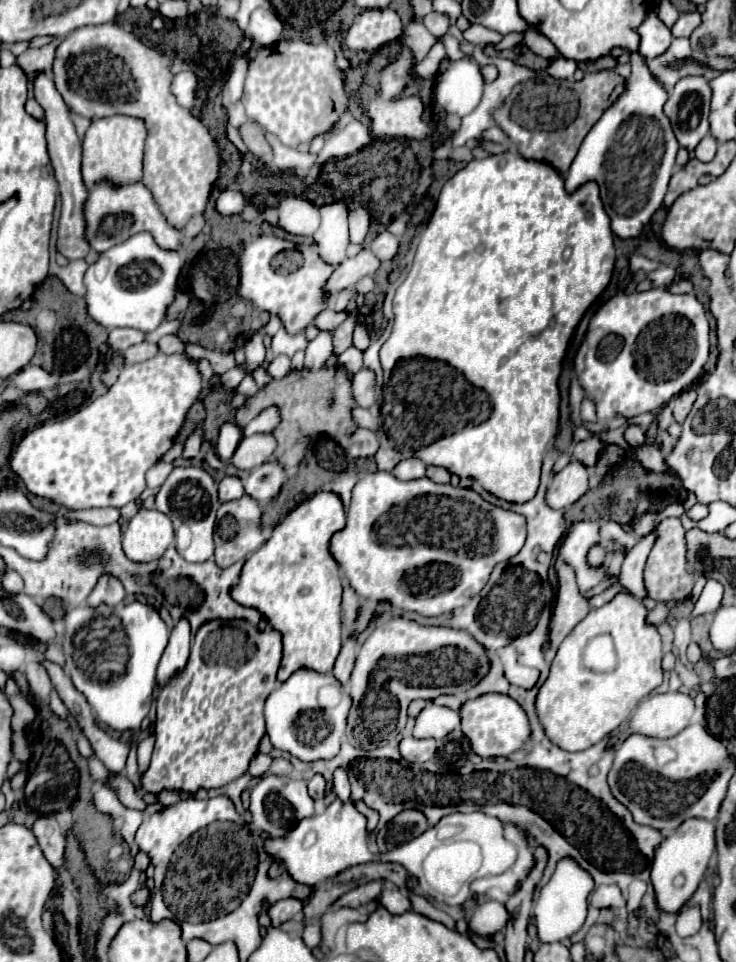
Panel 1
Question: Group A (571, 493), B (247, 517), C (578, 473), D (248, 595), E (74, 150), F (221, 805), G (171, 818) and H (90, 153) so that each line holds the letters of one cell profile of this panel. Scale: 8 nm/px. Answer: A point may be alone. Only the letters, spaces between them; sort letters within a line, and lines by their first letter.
A C
B
D
E
F G
H

